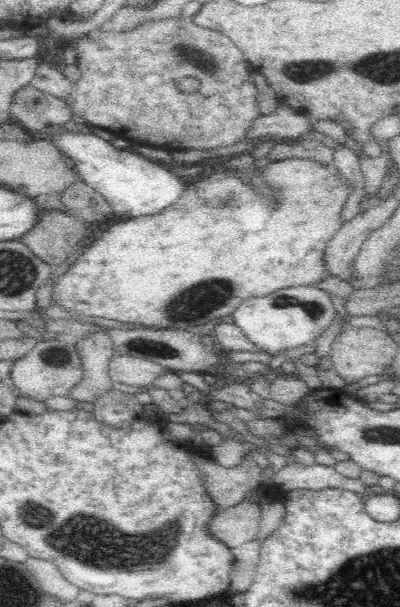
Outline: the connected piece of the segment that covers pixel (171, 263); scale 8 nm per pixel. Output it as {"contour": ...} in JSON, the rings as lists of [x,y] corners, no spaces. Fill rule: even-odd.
{"contour":[[[290,158],[270,162],[262,173],[248,171],[244,175],[244,179],[236,179],[234,175],[226,175],[226,173],[228,172],[212,173],[210,177],[202,178],[202,181],[194,181],[194,185],[190,185],[182,193],[182,197],[174,203],[174,207],[164,211],[164,213],[160,211],[154,213],[154,215],[128,219],[124,223],[120,221],[120,223],[110,225],[104,231],[97,232],[100,237],[88,239],[90,247],[81,249],[82,255],[78,255],[78,259],[72,263],[72,267],[64,275],[58,277],[56,285],[53,287],[52,300],[60,308],[84,317],[99,317],[121,321],[122,323],[136,323],[136,325],[145,325],[151,328],[188,330],[189,327],[194,325],[204,325],[209,321],[230,316],[244,300],[251,297],[264,297],[269,293],[288,287],[313,286],[332,276],[330,270],[328,270],[328,265],[324,262],[324,253],[326,253],[326,246],[330,243],[332,236],[344,223],[340,218],[340,212],[346,203],[346,198],[352,195],[354,191],[353,183],[343,177],[336,166],[332,163],[323,165],[323,163],[318,163],[317,160],[308,158]],[[218,201],[230,201],[230,203],[228,203],[228,207],[222,207],[222,205],[218,205]]]}

